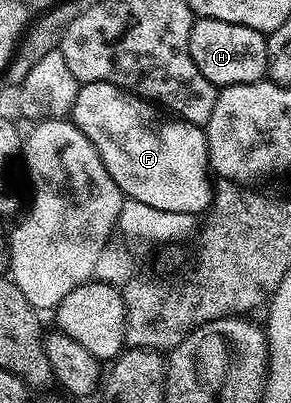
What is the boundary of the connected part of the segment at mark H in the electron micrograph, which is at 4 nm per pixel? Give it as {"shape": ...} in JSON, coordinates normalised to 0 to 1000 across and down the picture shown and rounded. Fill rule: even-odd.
{"shape":[[[667,45],[649,94],[656,151],[749,216],[893,206],[914,194],[924,171],[924,102],[900,79],[849,62],[808,62],[794,52]]]}

